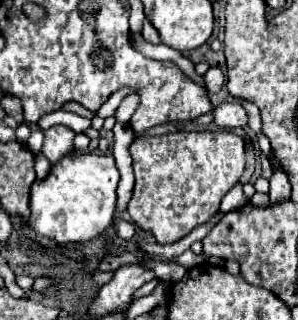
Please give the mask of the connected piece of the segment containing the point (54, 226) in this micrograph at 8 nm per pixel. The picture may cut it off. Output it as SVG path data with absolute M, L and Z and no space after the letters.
M73 151L59 165L51 167L47 181L35 181L31 187L29 227L35 235L47 237L59 245L91 241L107 231L115 211L119 171L113 155L89 155Z

